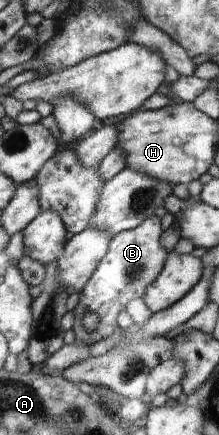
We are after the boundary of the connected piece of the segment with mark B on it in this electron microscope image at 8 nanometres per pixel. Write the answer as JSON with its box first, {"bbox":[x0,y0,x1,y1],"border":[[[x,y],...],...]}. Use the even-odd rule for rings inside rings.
{"bbox":[72,216,167,345],"border":[[[152,216],[139,227],[118,233],[111,239],[110,250],[107,256],[96,267],[87,286],[80,293],[80,301],[73,310],[74,326],[72,331],[75,341],[82,341],[85,345],[94,344],[108,335],[112,335],[118,327],[116,317],[134,299],[142,298],[147,288],[158,278],[158,273],[167,262],[167,252],[163,245],[163,231],[166,226],[162,219]],[[86,313],[98,315],[98,325],[94,331],[88,331],[82,324]]]}

